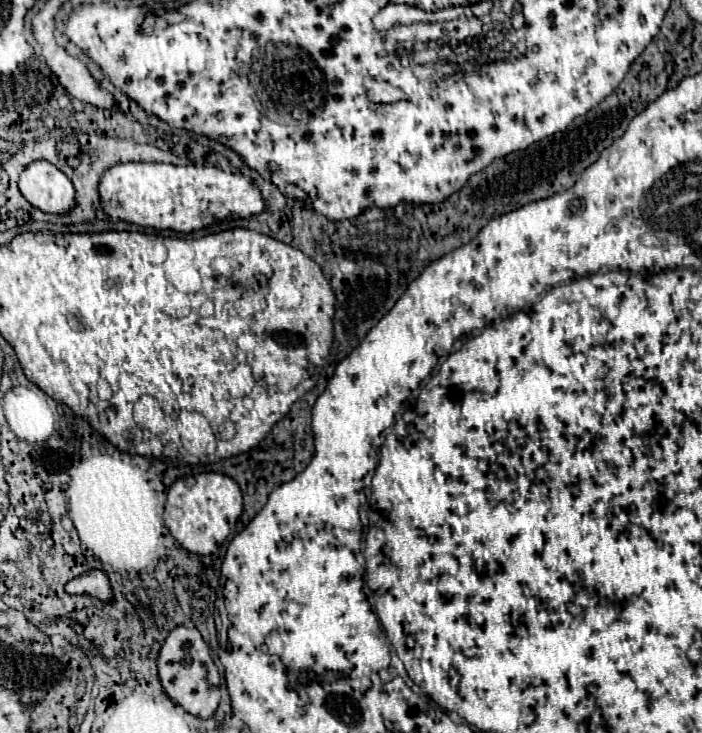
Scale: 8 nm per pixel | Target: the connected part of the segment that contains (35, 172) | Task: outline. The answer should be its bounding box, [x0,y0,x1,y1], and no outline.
[20,162,76,214]

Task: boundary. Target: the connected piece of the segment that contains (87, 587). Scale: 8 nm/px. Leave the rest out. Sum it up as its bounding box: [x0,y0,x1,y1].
[64,570,112,600]

